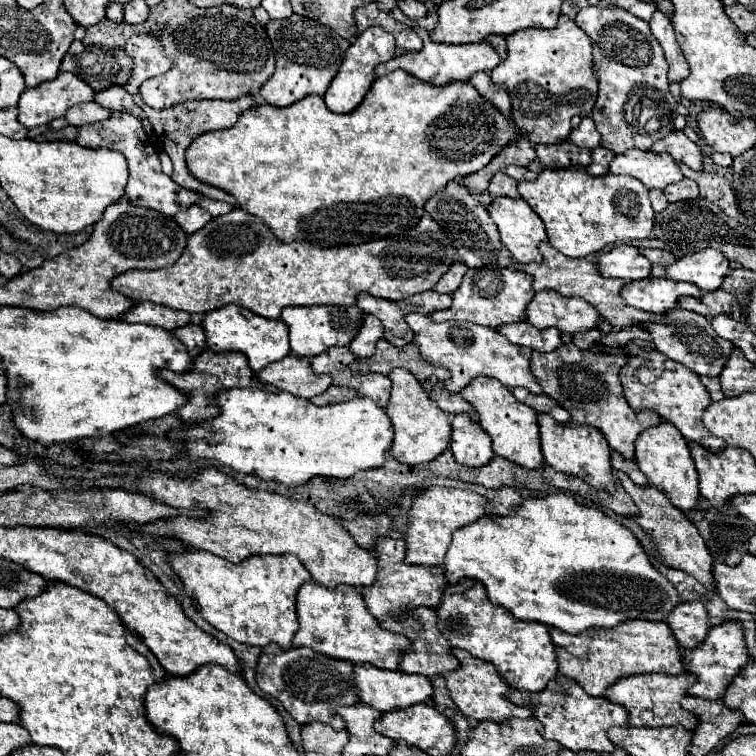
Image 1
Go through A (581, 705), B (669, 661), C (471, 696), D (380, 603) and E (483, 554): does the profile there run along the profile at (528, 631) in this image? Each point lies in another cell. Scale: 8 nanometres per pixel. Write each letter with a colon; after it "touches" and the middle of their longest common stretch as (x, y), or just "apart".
A: touches (534, 691)
B: touches (554, 650)
C: touches (485, 661)
D: touches (441, 596)
E: touches (499, 605)

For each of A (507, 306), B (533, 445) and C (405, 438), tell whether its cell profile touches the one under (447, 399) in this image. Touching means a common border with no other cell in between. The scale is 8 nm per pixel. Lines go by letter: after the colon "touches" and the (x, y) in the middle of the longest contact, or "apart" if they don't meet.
A: apart
B: touches (471, 405)
C: touches (438, 405)

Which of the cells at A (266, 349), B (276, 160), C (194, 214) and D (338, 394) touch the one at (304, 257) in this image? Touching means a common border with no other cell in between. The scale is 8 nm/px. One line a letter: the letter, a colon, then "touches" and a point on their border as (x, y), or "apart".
A: touches (246, 308)
B: touches (320, 245)
C: touches (202, 227)
D: apart

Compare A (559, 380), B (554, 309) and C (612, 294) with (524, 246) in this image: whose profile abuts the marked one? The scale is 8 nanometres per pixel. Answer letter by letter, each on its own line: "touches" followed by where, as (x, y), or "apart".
A: apart
B: apart
C: touches (534, 262)

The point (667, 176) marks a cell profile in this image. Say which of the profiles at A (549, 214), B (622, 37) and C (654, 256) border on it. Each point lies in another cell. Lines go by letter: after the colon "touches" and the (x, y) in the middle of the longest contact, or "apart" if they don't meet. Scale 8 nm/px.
A: touches (631, 176)
B: touches (634, 148)
C: apart

